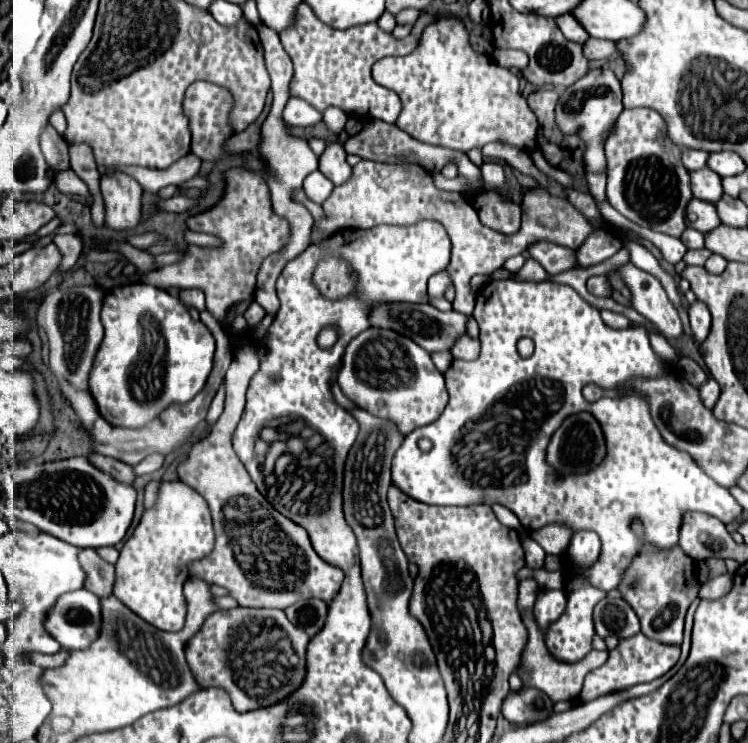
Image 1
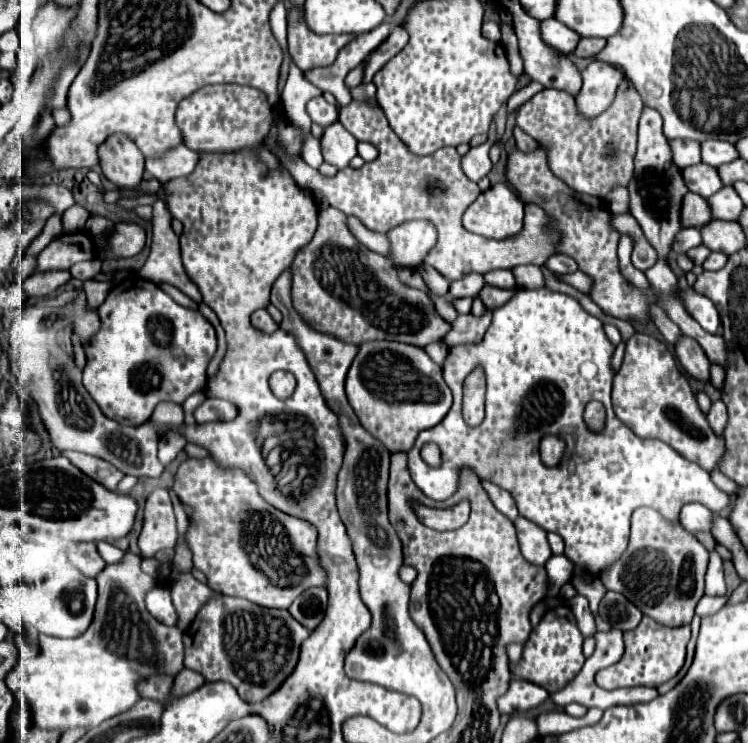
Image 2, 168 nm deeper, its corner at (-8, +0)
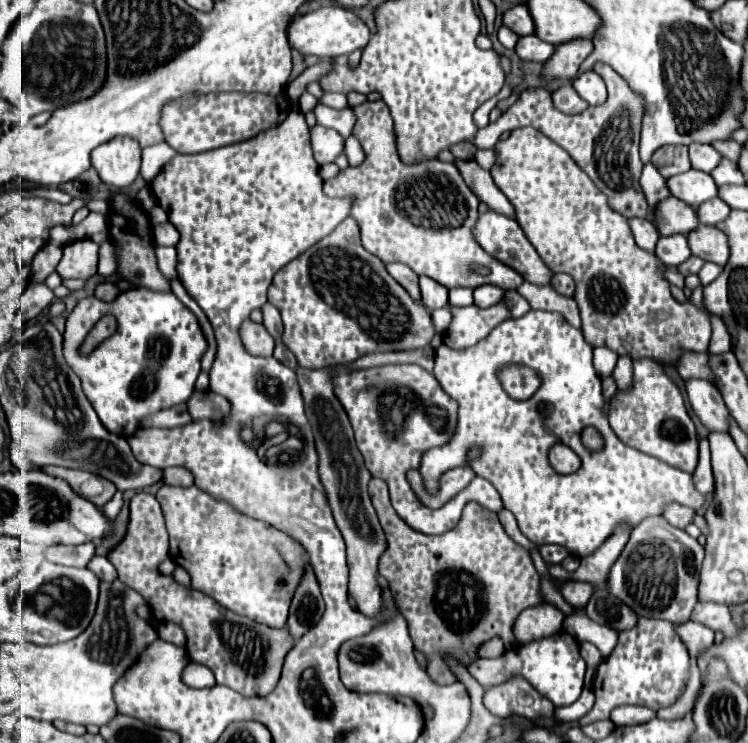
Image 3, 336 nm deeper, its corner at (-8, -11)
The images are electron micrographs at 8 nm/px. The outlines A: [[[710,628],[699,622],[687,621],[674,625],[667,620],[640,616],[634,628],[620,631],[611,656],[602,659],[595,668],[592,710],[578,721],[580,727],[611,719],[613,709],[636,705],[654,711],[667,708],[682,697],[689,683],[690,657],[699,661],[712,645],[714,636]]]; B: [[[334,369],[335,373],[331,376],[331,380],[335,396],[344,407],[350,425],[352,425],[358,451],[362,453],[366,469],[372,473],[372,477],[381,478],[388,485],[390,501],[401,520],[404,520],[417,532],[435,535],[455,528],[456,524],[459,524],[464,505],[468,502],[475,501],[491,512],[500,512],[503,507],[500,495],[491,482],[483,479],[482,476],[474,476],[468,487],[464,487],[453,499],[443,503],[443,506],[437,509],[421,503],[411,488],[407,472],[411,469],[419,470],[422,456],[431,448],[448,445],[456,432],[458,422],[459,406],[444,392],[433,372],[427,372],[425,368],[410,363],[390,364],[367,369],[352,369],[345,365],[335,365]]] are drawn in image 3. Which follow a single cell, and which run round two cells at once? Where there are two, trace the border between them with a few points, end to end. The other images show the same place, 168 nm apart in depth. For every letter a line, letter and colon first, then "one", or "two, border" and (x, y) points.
A: two, border (675, 625), (673, 627), (674, 631), (687, 649), (689, 657)
B: one

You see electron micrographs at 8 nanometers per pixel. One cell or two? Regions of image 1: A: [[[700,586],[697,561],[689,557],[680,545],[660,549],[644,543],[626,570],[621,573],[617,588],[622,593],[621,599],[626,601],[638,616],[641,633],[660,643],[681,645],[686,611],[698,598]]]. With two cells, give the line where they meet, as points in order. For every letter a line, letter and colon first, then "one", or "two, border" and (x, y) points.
A: one

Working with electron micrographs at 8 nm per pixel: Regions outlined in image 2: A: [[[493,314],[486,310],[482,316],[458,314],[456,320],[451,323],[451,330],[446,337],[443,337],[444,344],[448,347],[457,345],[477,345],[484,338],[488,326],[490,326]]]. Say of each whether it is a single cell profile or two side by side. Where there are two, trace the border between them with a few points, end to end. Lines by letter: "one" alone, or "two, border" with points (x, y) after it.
A: one

